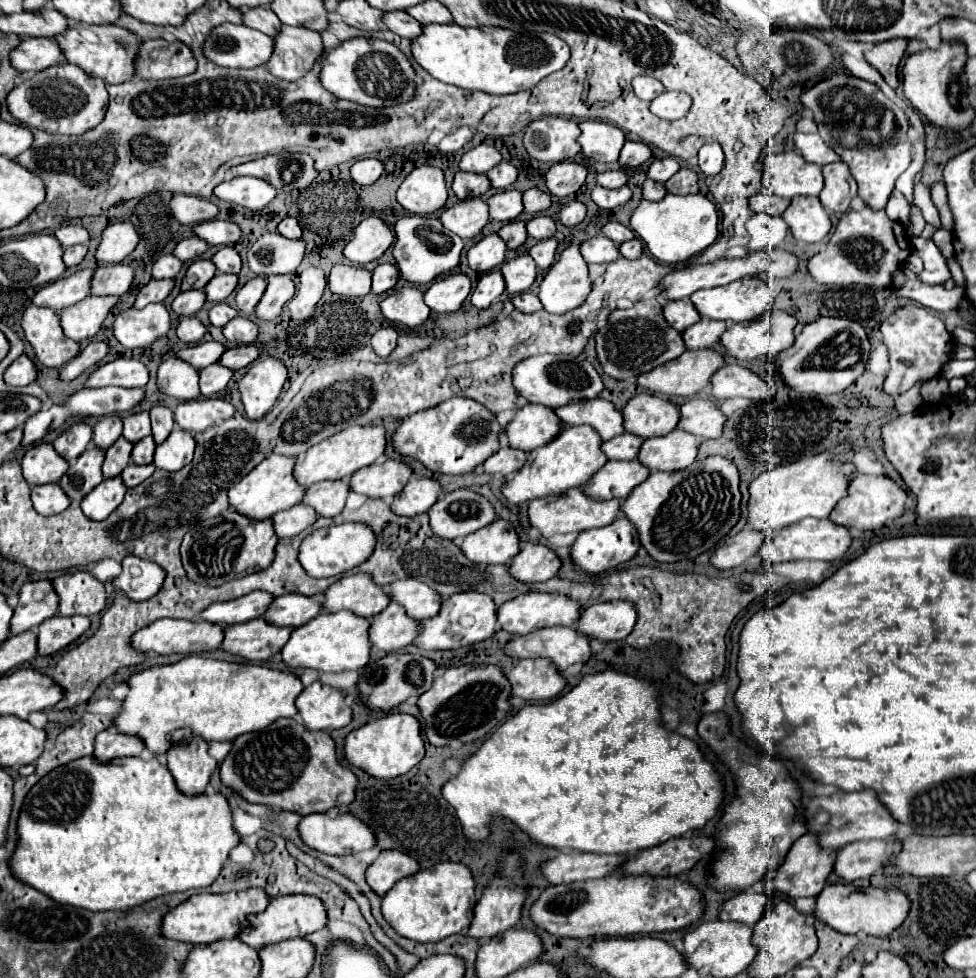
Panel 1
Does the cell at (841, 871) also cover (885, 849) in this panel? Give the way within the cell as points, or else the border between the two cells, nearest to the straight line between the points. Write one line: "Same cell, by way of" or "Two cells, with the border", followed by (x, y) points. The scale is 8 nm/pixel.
Same cell, by way of (866, 866)

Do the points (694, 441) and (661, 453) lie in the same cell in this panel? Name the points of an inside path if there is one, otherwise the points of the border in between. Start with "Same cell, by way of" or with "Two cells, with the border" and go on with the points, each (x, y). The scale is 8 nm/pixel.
Same cell, by way of (676, 440)

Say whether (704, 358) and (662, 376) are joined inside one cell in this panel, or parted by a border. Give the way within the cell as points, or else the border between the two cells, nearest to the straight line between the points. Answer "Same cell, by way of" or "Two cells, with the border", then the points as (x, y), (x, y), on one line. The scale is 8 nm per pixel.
Same cell, by way of (691, 371)

